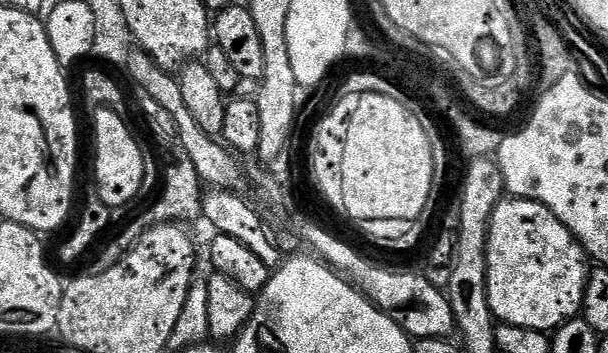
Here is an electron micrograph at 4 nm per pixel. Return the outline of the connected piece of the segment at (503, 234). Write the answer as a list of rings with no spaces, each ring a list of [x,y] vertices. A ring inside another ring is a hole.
[[[510,196],[500,200],[490,216],[485,254],[487,299],[498,322],[549,333],[582,312],[590,258],[577,236],[543,203]]]

